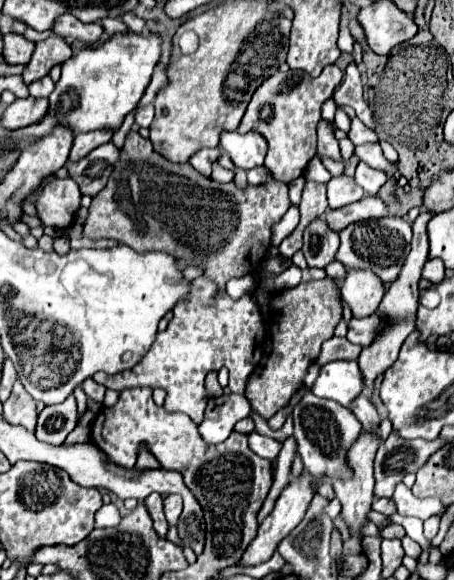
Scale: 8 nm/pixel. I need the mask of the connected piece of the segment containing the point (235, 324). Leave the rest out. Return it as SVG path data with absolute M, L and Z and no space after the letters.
M197 277L189 285L189 295L175 305L173 318L167 329L157 333L155 343L147 351L147 355L127 371L117 375L95 373L93 379L107 389L127 389L131 381L143 381L151 389L165 389L165 411L169 413L185 413L195 423L203 419L203 411L207 405L207 393L203 387L205 375L209 371L219 371L221 367L229 369L228 385L232 393L245 395L247 379L255 369L255 353L257 363L263 357L263 323L257 309L257 303L245 295L239 301L233 301L229 295L215 295L217 287L207 277Z

